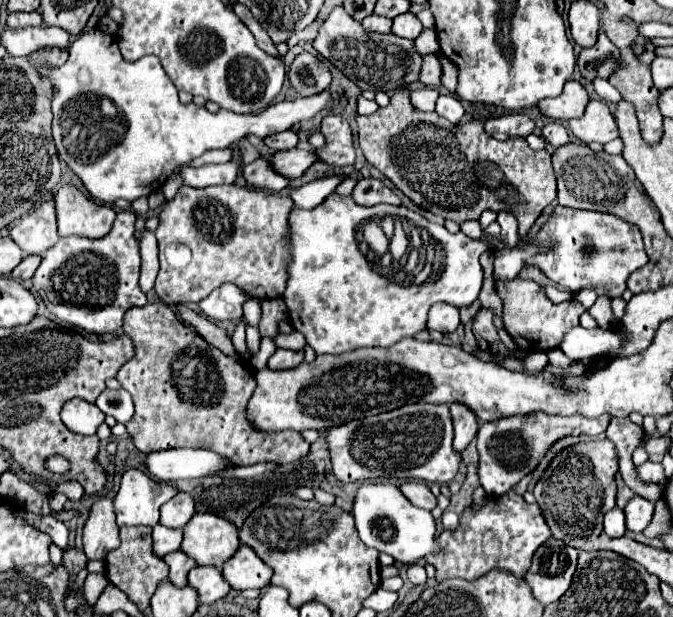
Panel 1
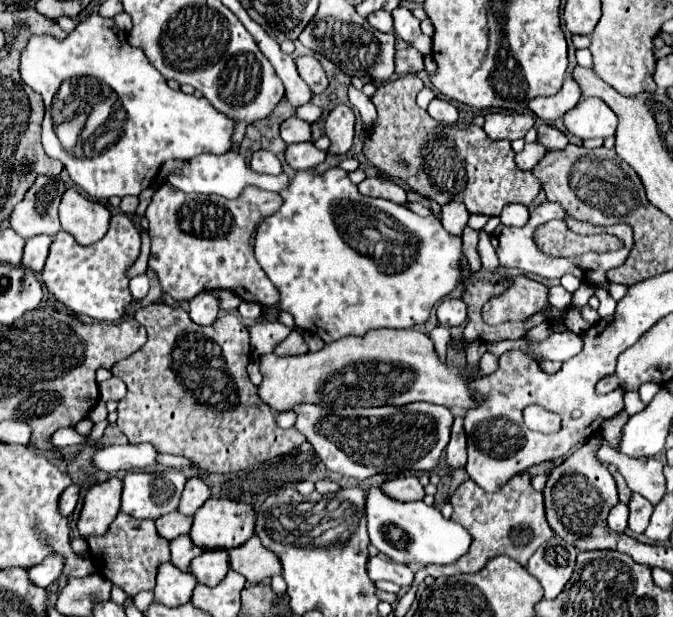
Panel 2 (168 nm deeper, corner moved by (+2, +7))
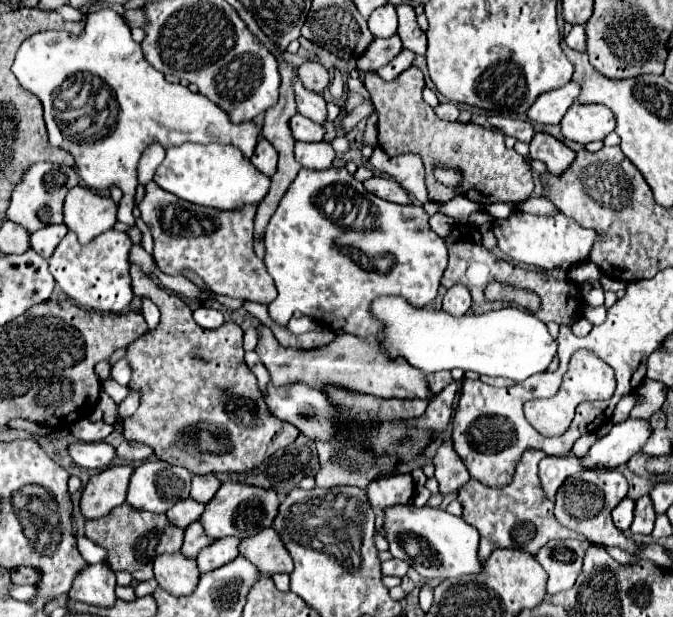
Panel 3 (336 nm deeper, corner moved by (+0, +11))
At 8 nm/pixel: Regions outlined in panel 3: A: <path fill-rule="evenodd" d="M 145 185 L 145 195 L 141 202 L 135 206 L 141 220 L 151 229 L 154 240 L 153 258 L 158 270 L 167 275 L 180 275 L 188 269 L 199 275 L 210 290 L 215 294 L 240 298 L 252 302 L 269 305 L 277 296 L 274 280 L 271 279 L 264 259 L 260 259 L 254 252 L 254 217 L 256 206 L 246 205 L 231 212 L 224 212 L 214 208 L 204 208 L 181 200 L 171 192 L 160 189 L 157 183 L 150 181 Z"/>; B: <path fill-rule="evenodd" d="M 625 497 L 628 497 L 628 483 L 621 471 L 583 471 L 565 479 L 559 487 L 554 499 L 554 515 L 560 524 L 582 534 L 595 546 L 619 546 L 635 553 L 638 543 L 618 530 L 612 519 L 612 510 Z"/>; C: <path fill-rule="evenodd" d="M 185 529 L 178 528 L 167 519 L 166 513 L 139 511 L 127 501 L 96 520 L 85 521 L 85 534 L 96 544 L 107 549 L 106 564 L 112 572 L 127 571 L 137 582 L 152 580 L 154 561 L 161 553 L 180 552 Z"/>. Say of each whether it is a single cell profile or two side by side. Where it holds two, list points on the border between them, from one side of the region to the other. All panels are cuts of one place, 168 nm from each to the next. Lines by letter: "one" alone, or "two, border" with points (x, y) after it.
A: one
B: one
C: one

